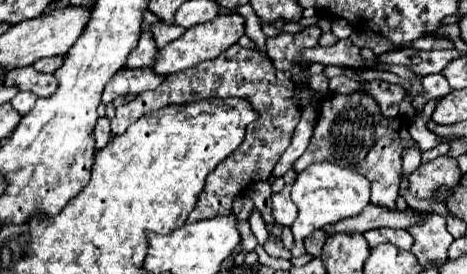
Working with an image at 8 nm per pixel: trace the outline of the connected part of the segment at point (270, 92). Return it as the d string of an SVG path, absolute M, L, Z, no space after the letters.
M232 44L218 58L198 64L194 66L194 70L182 70L182 74L170 74L170 78L166 78L156 90L144 92L136 96L130 104L120 106L116 110L116 116L110 120L112 134L126 132L126 128L132 122L136 122L140 116L160 110L162 106L168 106L168 102L186 104L186 102L196 102L212 96L248 98L252 102L252 106L260 112L260 120L252 122L246 128L244 142L224 162L220 162L214 168L214 172L208 174L200 200L186 220L186 222L196 222L202 218L214 218L218 214L226 214L226 210L232 210L232 202L238 192L246 190L254 182L268 180L278 158L288 148L292 132L300 120L300 110L294 104L292 94L294 94L294 82L290 74L276 70L268 60L268 56L258 52L256 48L242 48L240 44Z

